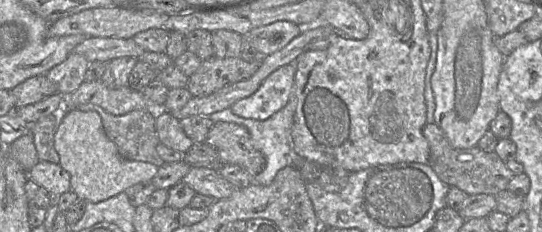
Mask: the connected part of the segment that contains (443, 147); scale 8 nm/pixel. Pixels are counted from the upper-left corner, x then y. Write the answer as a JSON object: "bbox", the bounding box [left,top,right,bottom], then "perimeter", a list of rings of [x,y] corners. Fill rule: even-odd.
{"bbox":[423,123,515,195],"perimeter":[[[435,123],[425,124],[423,135],[429,144],[429,165],[439,179],[450,187],[459,188],[468,195],[496,195],[507,189],[509,182],[515,175],[495,152],[485,152],[478,146],[468,149],[453,148],[443,130]]]}

